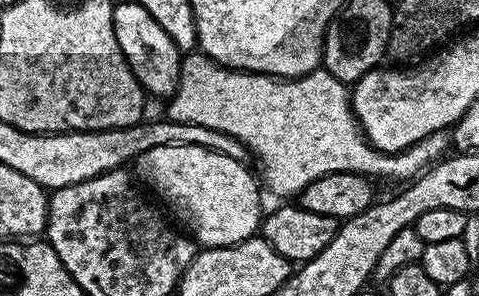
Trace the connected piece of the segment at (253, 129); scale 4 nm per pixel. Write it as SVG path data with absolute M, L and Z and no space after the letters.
M196 49L180 58L179 84L168 103L165 115L171 122L205 125L205 129L217 129L217 133L225 133L241 141L252 156L259 158L263 166L262 182L265 187L267 182L268 189L275 195L298 196L313 181L338 171L352 171L368 177L385 175L389 179L411 181L422 175L432 163L444 158L448 150L447 143L449 147L448 136L440 133L425 137L403 151L388 153L377 150L359 128L355 111L351 108L348 84L333 77L333 73L326 69L310 71L299 79L276 79L273 75L254 75L252 71L232 71L229 67L220 67L208 55Z

